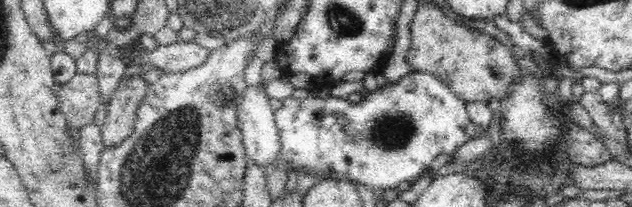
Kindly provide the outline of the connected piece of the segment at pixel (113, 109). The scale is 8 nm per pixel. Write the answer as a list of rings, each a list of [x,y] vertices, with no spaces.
[[[141,76],[122,78],[114,90],[108,113],[100,125],[107,149],[118,149],[133,134],[137,111],[145,98],[148,84]]]

